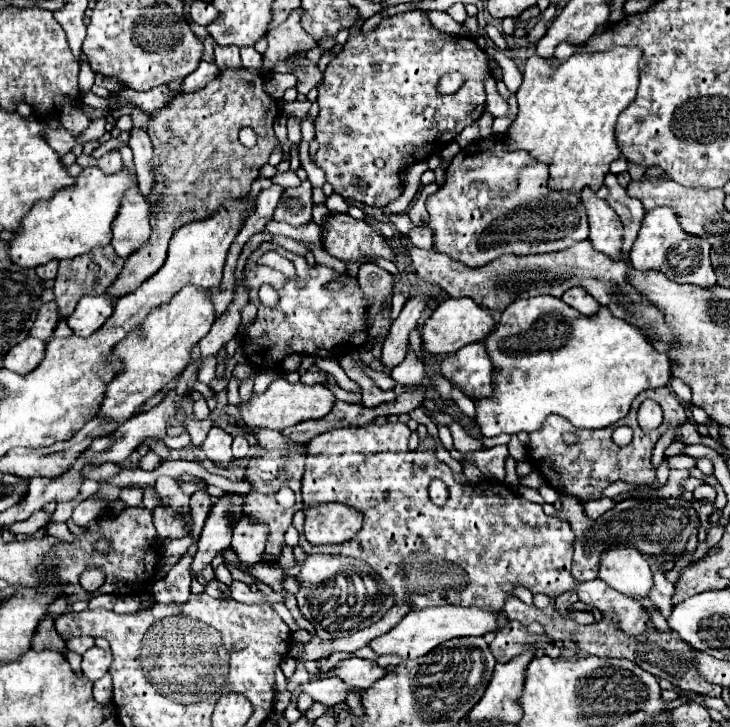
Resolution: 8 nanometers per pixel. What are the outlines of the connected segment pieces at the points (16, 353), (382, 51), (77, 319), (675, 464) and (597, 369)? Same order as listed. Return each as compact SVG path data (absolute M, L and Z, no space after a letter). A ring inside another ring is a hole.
M26 338L20 344L12 346L10 352L4 356L4 368L28 374L32 372L44 358L44 342L38 338Z
M410 10L410 12L402 12L402 14L394 14L388 18L382 18L382 22L370 32L370 34L356 34L350 36L348 42L344 44L344 50L326 66L324 70L324 80L318 86L318 106L320 106L320 114L316 118L316 140L320 144L316 156L314 156L314 164L318 168L322 168L326 172L326 180L334 186L334 192L340 194L344 200L354 200L360 204L368 204L368 206L376 206L376 208L384 208L386 204L390 204L392 200L396 200L402 194L402 180L400 180L400 172L416 162L422 162L426 158L430 158L432 154L438 154L448 142L452 142L466 126L470 126L472 122L476 122L484 110L486 110L486 92L484 92L484 84L482 84L482 76L488 72L488 56L482 48L478 48L478 44L472 38L462 38L462 36L450 36L444 34L440 30L436 30L430 20L428 14L424 10ZM450 70L460 70L466 76L466 84L452 96L442 96L436 90L438 80L442 78L442 74L448 74Z
M84 296L74 314L66 320L66 324L72 328L72 332L76 336L90 336L94 334L98 328L102 328L102 324L110 318L112 314L112 304L108 302L106 296Z
M678 454L678 456L672 456L666 460L670 468L682 468L682 470L690 470L696 466L696 458L692 456L684 456L684 454Z
M534 296L512 302L498 318L492 334L484 340L484 348L492 360L492 368L498 370L492 394L486 398L472 398L476 404L474 422L486 438L502 432L518 434L540 430L550 414L566 418L576 428L606 428L628 414L632 400L640 392L666 386L672 378L668 358L656 354L638 328L614 318L604 306L592 318L580 316L580 312L554 296Z

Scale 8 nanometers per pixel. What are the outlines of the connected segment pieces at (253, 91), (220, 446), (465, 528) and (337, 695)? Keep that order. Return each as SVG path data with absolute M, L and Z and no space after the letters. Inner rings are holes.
M300 8L292 10L280 28L274 28L266 34L268 50L264 52L262 72L252 74L244 68L224 70L202 90L178 94L162 110L150 114L148 134L154 146L152 196L156 196L156 204L150 206L152 236L144 246L140 246L124 260L122 272L106 290L112 300L134 292L142 280L160 270L166 258L168 242L182 224L210 218L220 208L220 204L224 204L224 198L242 198L250 192L250 184L256 180L258 170L268 162L270 154L278 146L272 124L280 110L278 102L264 92L262 76L272 72L272 66L286 60L290 54L308 52L316 46L316 40L304 32L300 16ZM246 126L250 126L258 136L254 148L246 148L238 142L238 132Z
M212 428L204 440L204 444L200 446L206 456L218 464L218 466L232 466L236 464L234 458L230 458L230 434L224 432L222 428Z
M394 422L384 426L366 424L360 428L338 428L324 432L308 442L310 454L306 456L306 472L302 478L304 508L326 502L348 504L350 508L362 512L364 524L354 538L340 544L314 546L304 536L300 536L300 546L306 554L326 552L362 558L384 578L390 588L394 588L396 604L408 602L412 610L444 604L502 610L504 596L512 594L512 588L520 580L520 586L526 586L532 594L542 592L550 598L558 598L568 590L576 590L582 602L596 606L602 614L618 616L620 628L628 632L628 636L638 636L640 632L644 632L644 628L650 626L648 616L638 602L612 588L606 588L602 580L596 578L584 584L576 584L576 580L572 580L570 560L574 552L574 532L566 520L546 516L540 504L528 502L504 484L456 484L452 478L452 470L444 462L436 460L434 440L430 436L416 452L408 450L408 438L410 428L402 422ZM434 478L440 478L448 486L448 502L444 506L436 506L428 498L428 486Z
M322 678L322 680L312 680L308 684L298 686L292 692L292 698L298 698L300 692L308 692L316 702L322 702L324 706L334 708L334 706L346 702L350 688L344 684L344 680L338 680L338 678Z

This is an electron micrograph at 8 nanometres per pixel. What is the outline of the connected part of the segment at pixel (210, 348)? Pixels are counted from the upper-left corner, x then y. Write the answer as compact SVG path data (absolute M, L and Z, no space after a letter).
M238 280L238 286L234 290L234 300L228 306L228 310L222 314L220 320L214 322L212 330L200 340L200 350L202 350L202 360L214 352L218 352L226 342L230 342L240 326L240 310L242 306L248 304L248 290L244 288L242 280Z

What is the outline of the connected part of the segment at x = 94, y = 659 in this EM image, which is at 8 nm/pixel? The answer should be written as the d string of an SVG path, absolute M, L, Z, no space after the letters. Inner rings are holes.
M90 648L88 652L84 652L84 660L82 660L82 672L88 680L98 680L100 676L104 676L110 670L112 664L112 652L102 650L102 648Z

